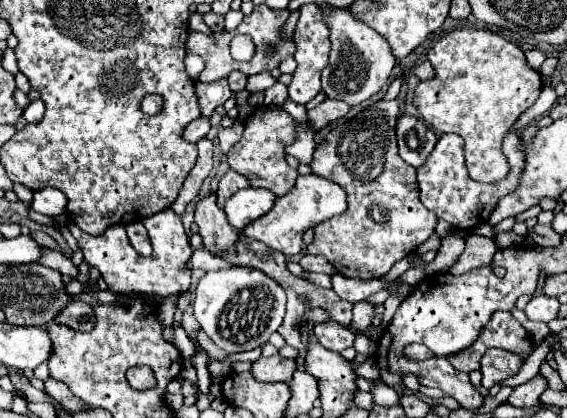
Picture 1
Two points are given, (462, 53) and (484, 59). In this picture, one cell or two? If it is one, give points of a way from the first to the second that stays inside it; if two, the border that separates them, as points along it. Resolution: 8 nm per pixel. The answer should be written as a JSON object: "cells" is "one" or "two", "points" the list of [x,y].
{"cells":"one","points":[[471,48]]}

